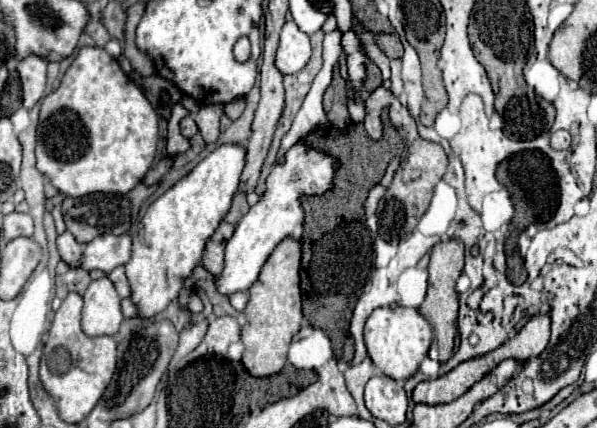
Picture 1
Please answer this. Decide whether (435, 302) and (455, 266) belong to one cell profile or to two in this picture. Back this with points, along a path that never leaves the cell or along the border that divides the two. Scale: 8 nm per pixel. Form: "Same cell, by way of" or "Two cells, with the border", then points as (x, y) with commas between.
Same cell, by way of (443, 283)

